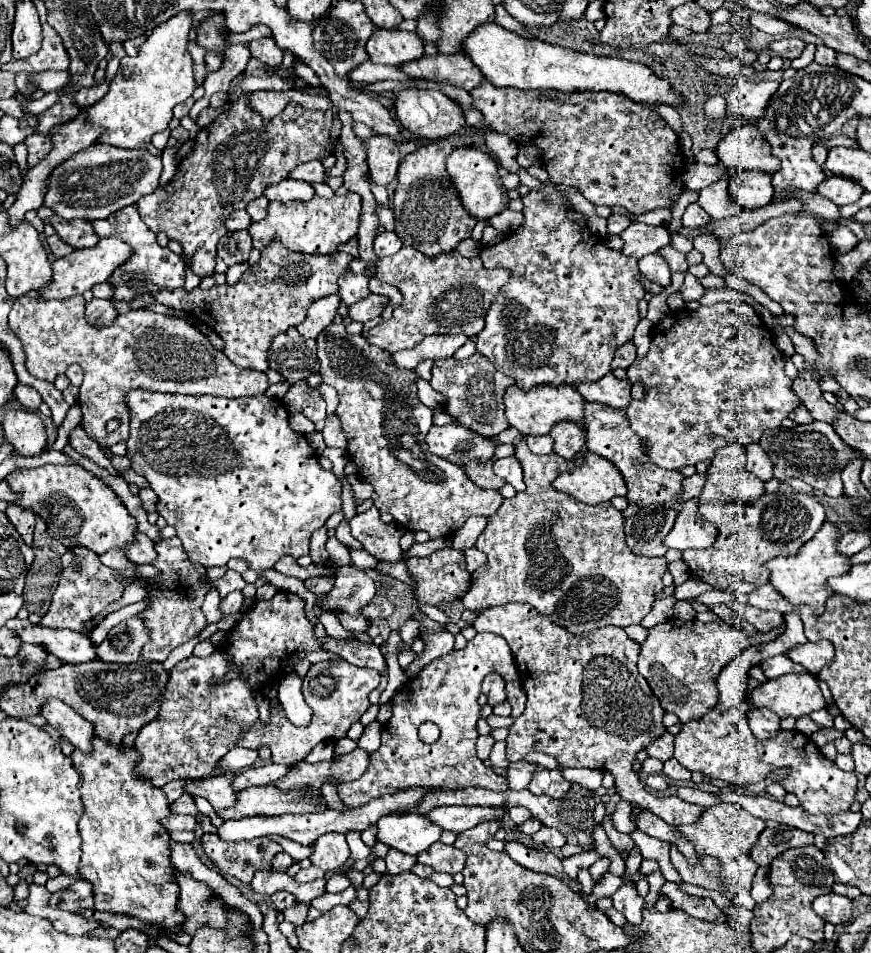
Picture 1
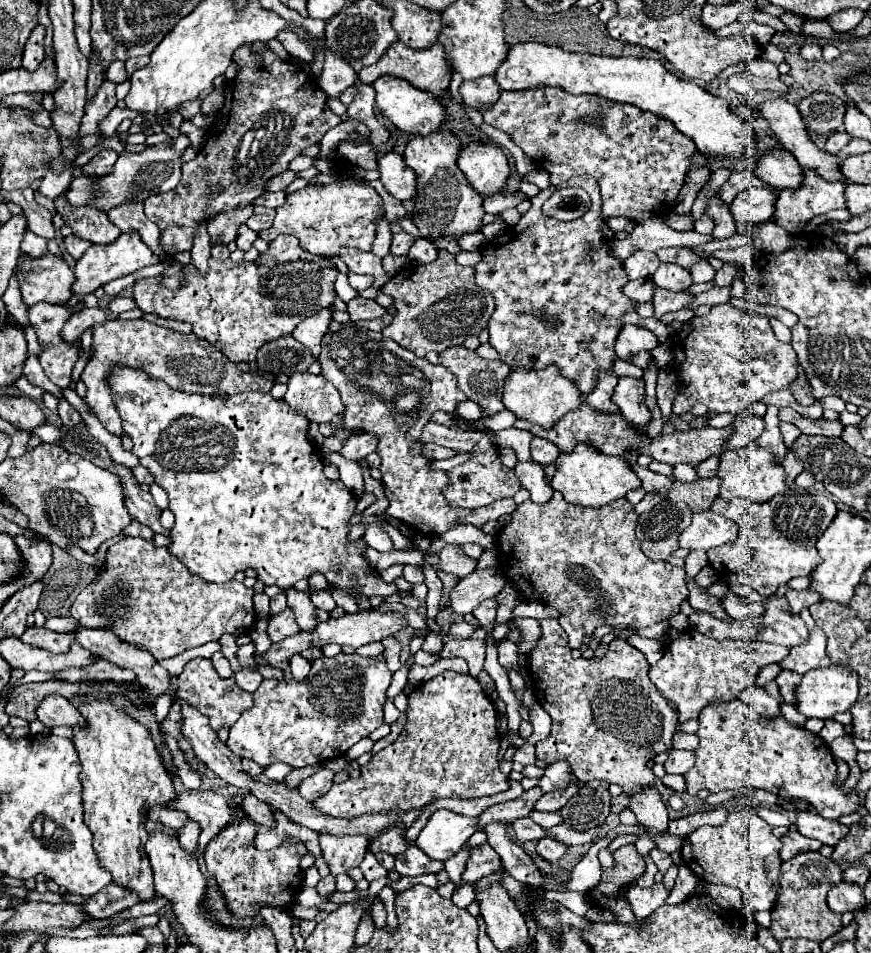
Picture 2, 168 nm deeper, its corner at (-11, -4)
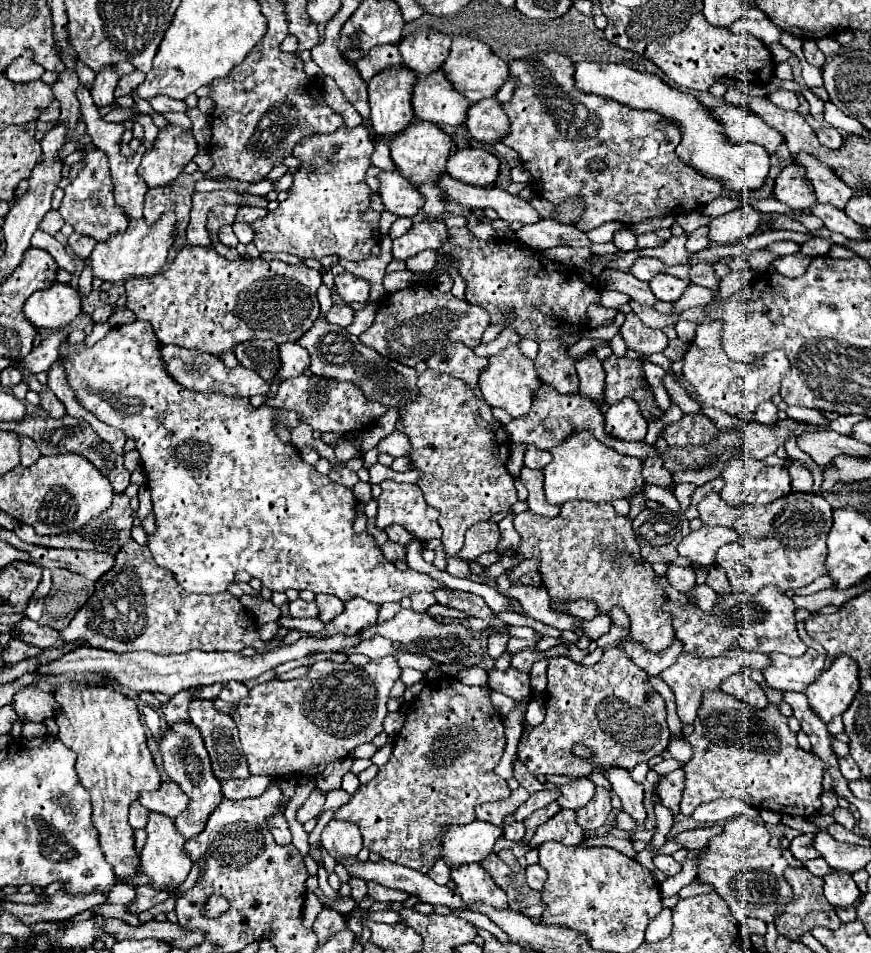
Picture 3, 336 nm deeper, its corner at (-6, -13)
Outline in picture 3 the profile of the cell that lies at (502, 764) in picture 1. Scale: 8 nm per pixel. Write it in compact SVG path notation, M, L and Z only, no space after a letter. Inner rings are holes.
M519 786L505 800L478 805L475 808L476 818L478 820L487 820L491 824L502 827L503 818L513 814L527 798L529 798L529 792Z

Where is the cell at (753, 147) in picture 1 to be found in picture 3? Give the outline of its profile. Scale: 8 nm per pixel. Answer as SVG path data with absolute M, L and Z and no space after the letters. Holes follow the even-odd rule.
M791 164L779 174L775 180L775 198L799 212L809 212L809 208L817 204L813 188L809 188L809 180L805 180L805 170L801 170L799 164Z

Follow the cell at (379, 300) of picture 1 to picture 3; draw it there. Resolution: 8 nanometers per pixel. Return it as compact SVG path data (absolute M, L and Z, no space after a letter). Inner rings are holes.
M333 304L331 310L325 314L325 320L337 326L349 326L353 320L353 308L347 304Z

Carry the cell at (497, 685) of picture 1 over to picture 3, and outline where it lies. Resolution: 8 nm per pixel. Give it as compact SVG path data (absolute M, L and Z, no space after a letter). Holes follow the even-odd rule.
M495 632L495 634L489 634L489 656L491 658L499 658L505 648L507 648L507 640L509 640L509 634L507 632Z

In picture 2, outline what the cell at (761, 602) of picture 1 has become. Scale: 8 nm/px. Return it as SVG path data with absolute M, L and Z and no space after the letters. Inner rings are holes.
M804 589L804 591L788 591L784 597L788 599L788 607L790 607L792 615L800 615L802 609L806 609L812 603L820 601L820 597L814 591L808 591L808 589Z

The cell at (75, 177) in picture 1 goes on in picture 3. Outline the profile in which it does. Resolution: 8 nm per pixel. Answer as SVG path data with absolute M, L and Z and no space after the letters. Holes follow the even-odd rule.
M167 124L159 130L153 150L145 152L137 174L145 178L149 188L169 186L195 154L197 140L193 138L191 130L179 124Z

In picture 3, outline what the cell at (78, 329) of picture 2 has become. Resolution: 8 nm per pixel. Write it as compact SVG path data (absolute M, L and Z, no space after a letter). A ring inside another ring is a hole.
M63 330L49 334L39 346L35 346L29 352L27 360L23 360L23 362L17 364L17 370L29 370L33 374L49 370L53 366L53 362L59 358L59 346L65 340L67 340L67 334Z

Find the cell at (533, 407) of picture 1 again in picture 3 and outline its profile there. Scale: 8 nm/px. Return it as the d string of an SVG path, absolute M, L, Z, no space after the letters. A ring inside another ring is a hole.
M519 344L507 346L503 352L489 356L489 364L487 364L485 372L481 372L481 376L479 376L479 390L485 398L485 402L493 408L503 408L513 418L519 418L529 412L537 388L539 388L539 378L535 376L533 360L529 360L519 350Z

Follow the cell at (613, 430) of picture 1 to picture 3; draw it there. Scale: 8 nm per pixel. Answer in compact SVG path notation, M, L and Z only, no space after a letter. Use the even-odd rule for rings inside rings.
M591 352L577 356L577 376L581 380L579 392L603 404L601 396L603 396L603 384L605 384L605 370L601 366L601 360Z

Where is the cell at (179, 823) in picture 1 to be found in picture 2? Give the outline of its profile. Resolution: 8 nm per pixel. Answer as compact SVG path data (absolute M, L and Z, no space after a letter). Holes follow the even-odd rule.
M150 807L148 819L156 821L160 825L172 827L176 831L182 827L182 823L190 821L190 819L186 819L186 815L182 815L182 811L174 811L174 809L166 809L166 807Z

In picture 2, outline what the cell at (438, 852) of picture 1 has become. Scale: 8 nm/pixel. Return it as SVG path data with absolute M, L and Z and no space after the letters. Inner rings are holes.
M484 843L480 847L474 847L470 851L468 861L466 861L466 867L464 867L464 873L462 873L462 881L476 883L480 877L494 873L500 865L502 863L500 863L498 853L488 843Z

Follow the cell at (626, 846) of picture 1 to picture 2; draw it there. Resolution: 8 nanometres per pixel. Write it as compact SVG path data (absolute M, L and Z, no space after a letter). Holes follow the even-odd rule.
M624 845L614 851L614 861L614 869L604 871L600 885L590 891L590 903L600 909L610 909L622 923L640 923L626 903L624 891L644 873L644 859L638 855L634 845Z

